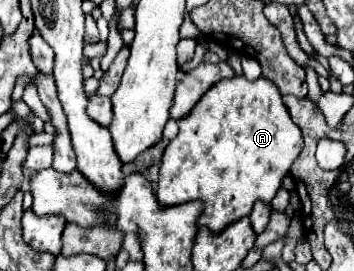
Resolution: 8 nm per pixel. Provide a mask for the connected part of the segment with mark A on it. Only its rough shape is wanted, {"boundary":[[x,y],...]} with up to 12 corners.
{"boundary":[[218,81],[164,149],[156,199],[220,233],[304,145],[276,85]]}

